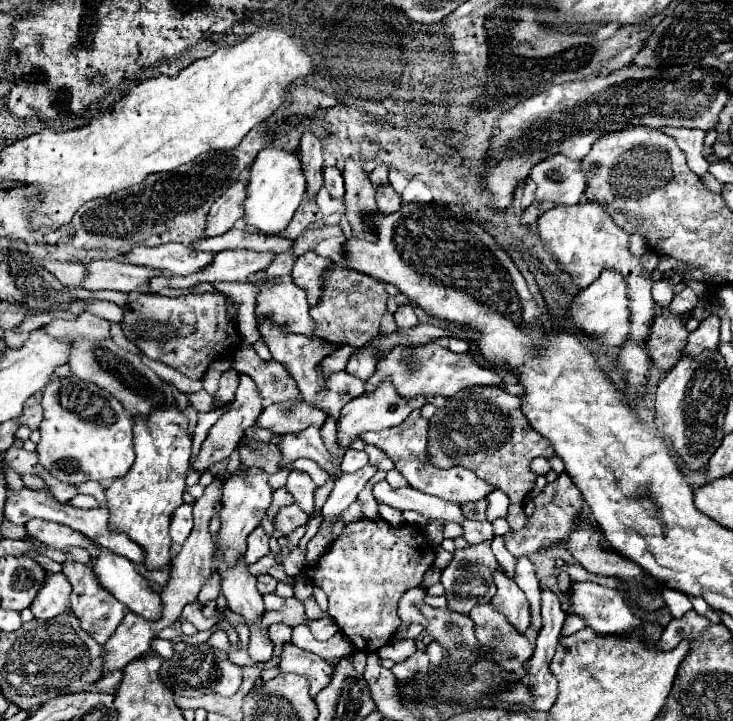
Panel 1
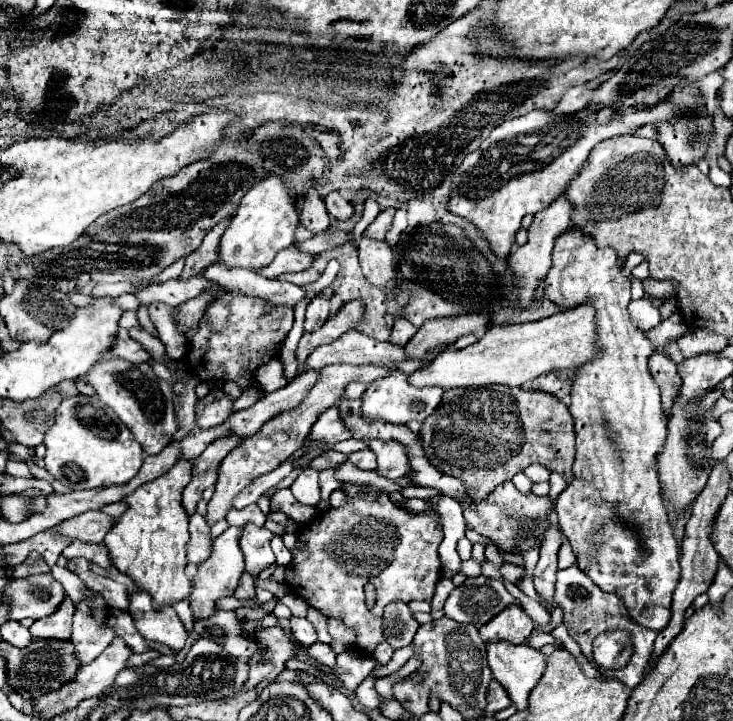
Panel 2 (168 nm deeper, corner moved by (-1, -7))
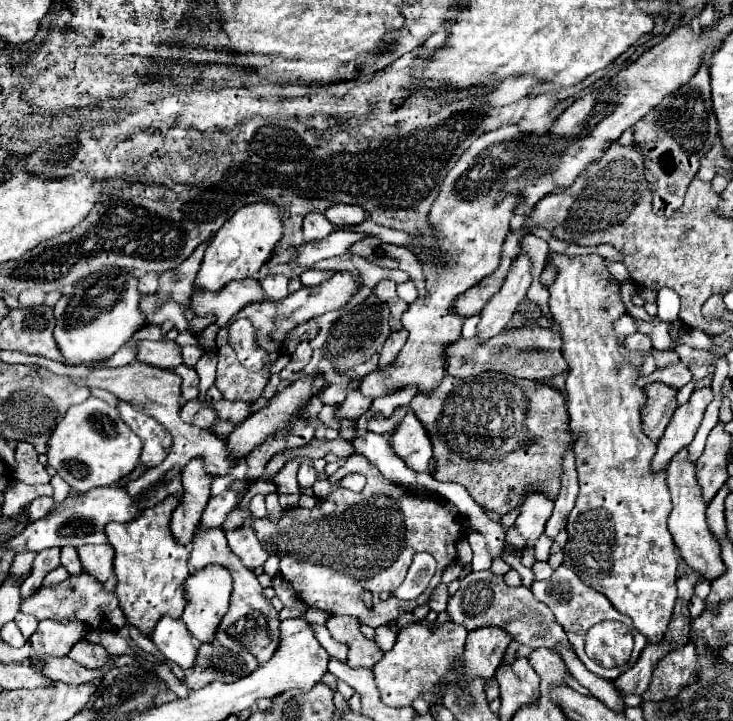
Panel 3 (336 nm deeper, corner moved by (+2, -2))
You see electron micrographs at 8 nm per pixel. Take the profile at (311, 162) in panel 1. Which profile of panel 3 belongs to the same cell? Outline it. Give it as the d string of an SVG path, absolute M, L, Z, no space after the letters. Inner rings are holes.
M309 213L305 219L303 219L303 235L305 235L305 241L313 241L313 239L323 239L327 237L329 233L333 231L333 223L327 221L327 217L323 213Z

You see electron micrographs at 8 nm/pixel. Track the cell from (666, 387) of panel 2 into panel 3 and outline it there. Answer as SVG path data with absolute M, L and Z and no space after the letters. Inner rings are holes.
M649 383L645 385L647 389L647 409L643 409L643 425L647 429L649 437L655 437L655 441L659 441L659 437L663 435L663 429L667 427L667 421L671 419L671 413L677 409L677 389L665 385L665 383Z

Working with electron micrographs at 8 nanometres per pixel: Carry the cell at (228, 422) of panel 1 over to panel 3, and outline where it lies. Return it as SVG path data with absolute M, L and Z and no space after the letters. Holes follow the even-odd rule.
M191 459L183 467L183 501L173 511L171 531L179 543L191 543L191 533L201 521L201 513L209 501L209 489L213 475L205 471L203 459Z

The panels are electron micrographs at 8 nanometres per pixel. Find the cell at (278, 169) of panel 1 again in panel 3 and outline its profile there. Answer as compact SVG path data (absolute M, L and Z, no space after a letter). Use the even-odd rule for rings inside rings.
M263 199L241 207L223 223L223 227L215 233L213 241L205 249L205 259L197 273L195 285L203 285L205 289L215 291L221 289L221 285L227 285L227 281L253 277L271 257L279 237L283 237L283 229L281 209L273 201Z

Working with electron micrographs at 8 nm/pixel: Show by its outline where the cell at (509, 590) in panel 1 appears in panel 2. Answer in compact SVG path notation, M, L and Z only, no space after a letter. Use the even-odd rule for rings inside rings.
M508 606L496 618L480 628L480 638L484 642L504 640L510 644L522 644L526 636L534 630L532 618L518 606Z

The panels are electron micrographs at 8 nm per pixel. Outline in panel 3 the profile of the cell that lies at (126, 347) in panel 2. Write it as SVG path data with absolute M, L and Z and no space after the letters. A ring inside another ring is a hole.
M147 339L137 343L137 361L161 369L171 369L183 363L181 349L175 341L147 341Z

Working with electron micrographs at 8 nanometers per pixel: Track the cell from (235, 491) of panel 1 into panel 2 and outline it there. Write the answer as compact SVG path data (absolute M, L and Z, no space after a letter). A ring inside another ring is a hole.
M230 526L224 534L220 534L212 544L212 556L198 566L198 572L192 578L192 594L188 596L194 620L210 618L216 612L216 602L224 596L234 594L240 574L244 572L244 556L242 556L242 550L238 548L240 532L242 532L242 528Z

